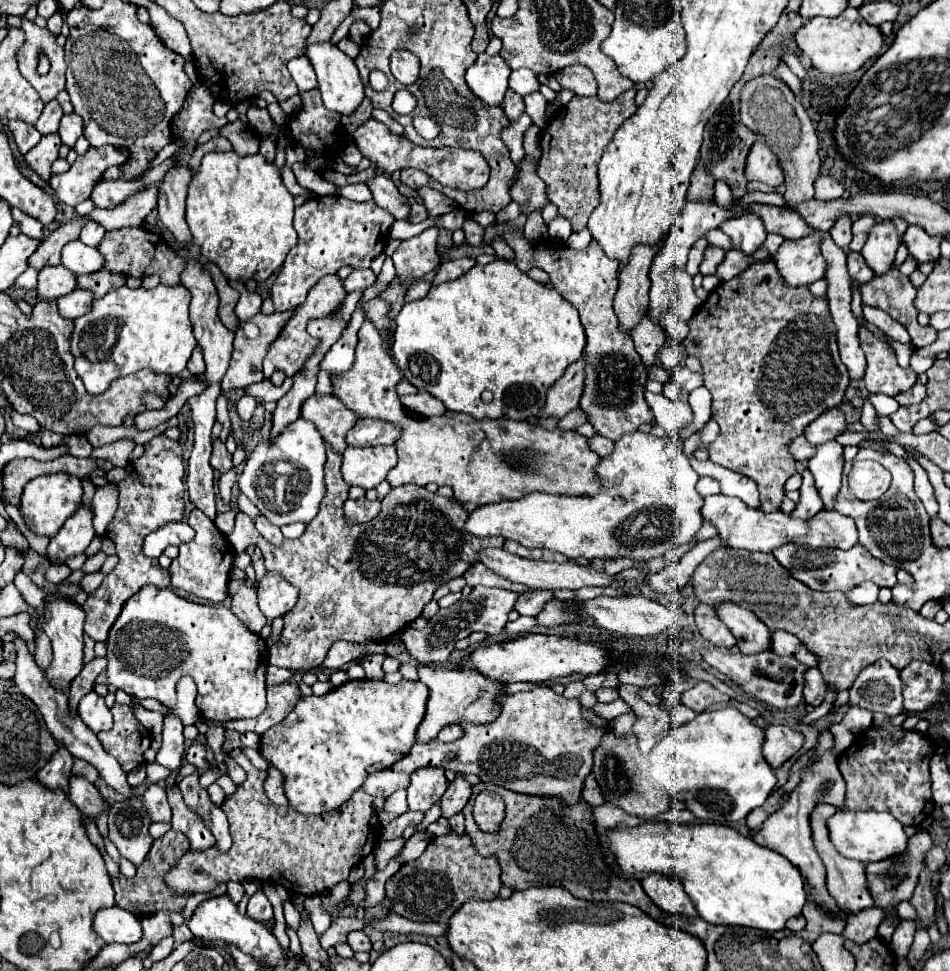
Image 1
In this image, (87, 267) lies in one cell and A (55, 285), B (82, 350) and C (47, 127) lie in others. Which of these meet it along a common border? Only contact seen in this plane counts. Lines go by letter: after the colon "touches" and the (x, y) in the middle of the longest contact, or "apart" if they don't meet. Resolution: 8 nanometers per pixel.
A: touches (68, 269)
B: apart
C: apart

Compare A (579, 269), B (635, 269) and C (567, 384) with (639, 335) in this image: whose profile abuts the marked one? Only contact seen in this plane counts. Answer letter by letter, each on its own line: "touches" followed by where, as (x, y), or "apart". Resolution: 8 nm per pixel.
A: touches (637, 351)
B: touches (638, 321)
C: apart

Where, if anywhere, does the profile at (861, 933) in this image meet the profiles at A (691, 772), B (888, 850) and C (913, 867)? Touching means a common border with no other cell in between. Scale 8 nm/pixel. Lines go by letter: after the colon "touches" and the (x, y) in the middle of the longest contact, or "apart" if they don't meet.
A: apart
B: apart
C: touches (881, 909)

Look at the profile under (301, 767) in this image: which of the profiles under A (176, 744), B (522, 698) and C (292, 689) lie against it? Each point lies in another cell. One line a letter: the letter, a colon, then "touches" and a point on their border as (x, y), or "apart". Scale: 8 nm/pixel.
A: apart
B: touches (387, 766)
C: touches (283, 718)

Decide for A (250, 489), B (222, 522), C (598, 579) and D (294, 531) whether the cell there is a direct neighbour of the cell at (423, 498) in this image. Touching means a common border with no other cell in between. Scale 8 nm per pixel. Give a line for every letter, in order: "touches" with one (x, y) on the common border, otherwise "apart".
A: touches (324, 481)
B: touches (233, 525)
C: touches (488, 547)
D: touches (300, 535)

